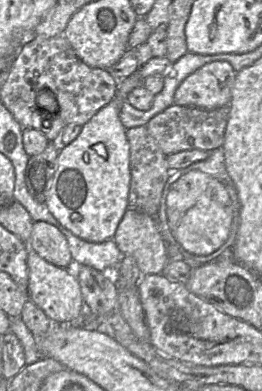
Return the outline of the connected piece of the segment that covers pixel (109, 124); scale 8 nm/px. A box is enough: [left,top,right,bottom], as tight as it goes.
[45,71,143,243]

